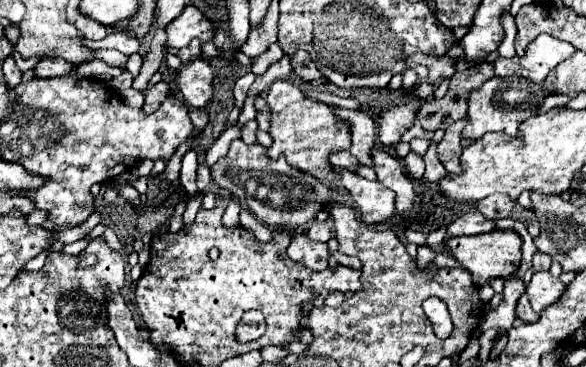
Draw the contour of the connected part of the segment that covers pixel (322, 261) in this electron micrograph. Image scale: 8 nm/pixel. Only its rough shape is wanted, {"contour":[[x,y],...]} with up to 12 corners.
{"contour":[[304,233],[292,237],[286,255],[312,271],[328,269],[326,243]]}

